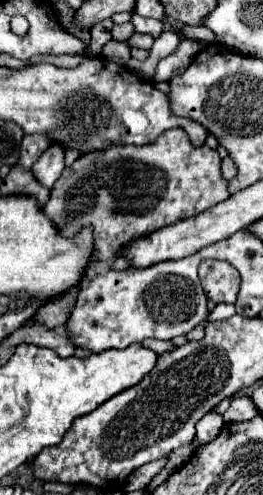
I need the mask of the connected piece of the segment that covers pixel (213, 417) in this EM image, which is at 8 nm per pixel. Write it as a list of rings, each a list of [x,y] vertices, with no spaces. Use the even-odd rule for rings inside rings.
[[[210,410],[208,414],[204,414],[202,420],[196,424],[196,440],[198,440],[198,446],[200,444],[206,444],[212,438],[216,438],[220,434],[222,426],[224,426],[224,420],[222,420],[222,414],[220,412]]]

